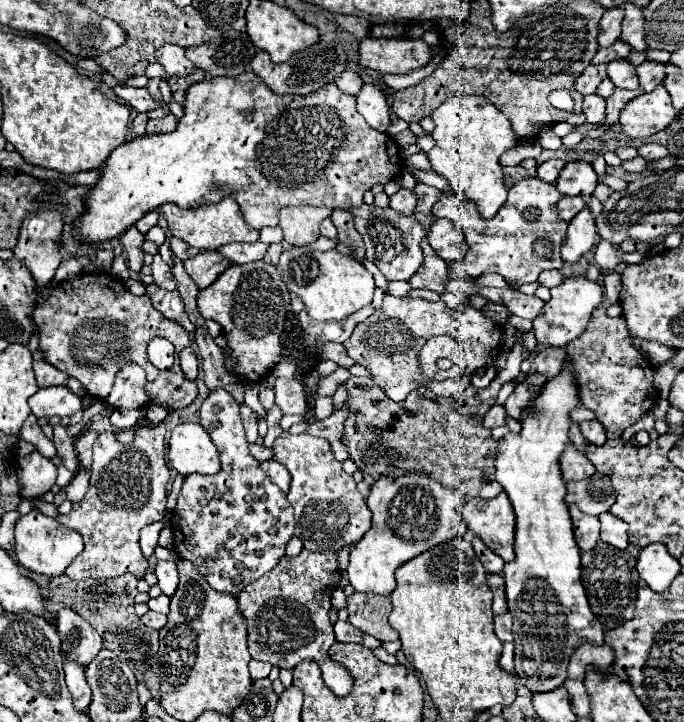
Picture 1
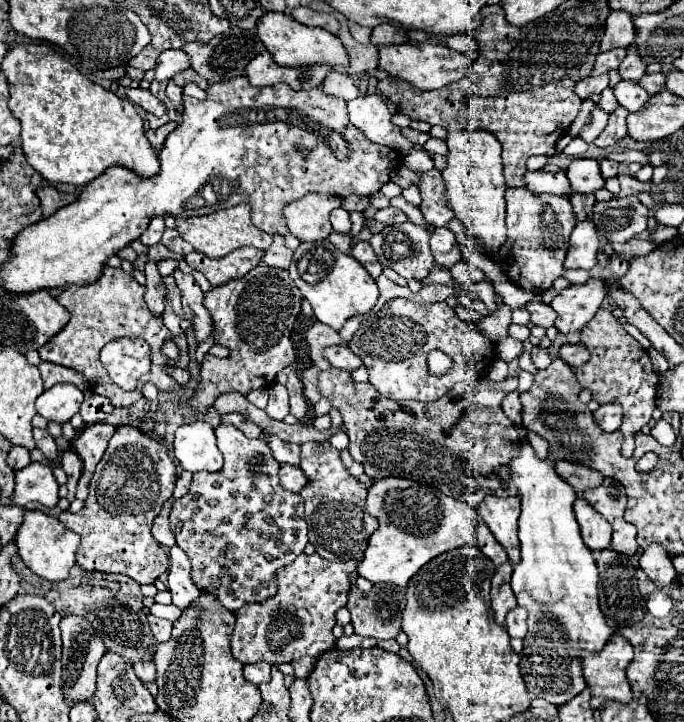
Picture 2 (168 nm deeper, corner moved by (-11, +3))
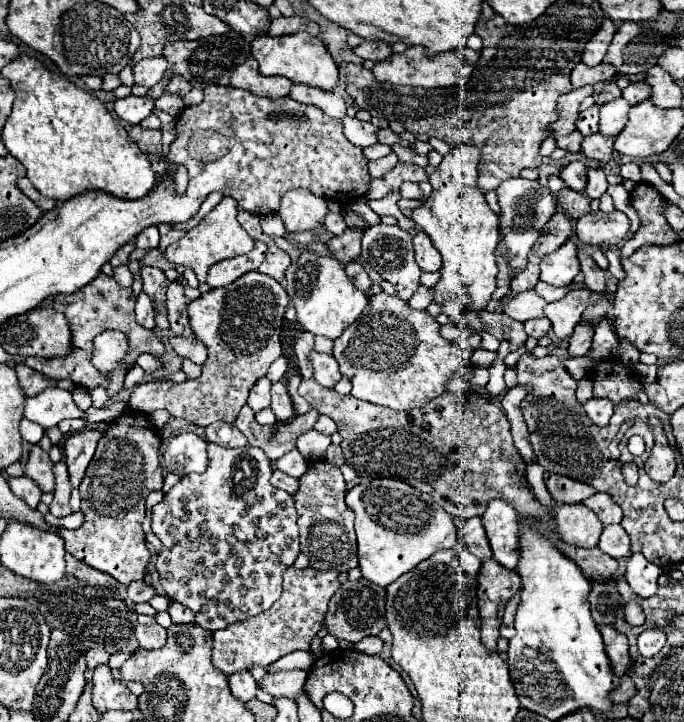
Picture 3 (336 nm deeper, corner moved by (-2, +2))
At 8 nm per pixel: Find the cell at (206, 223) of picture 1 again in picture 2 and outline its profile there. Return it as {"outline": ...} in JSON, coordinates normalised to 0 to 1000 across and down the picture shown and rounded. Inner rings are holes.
{"outline":[[[349,281],[338,289],[323,289],[314,292],[308,298],[297,298],[297,301],[256,301],[259,303],[259,320],[262,325],[282,339],[285,348],[308,356],[308,359],[320,359],[335,353],[341,345],[349,342],[373,342],[373,345],[393,345],[399,328],[382,317],[376,317],[367,309],[367,287],[361,281]]]}

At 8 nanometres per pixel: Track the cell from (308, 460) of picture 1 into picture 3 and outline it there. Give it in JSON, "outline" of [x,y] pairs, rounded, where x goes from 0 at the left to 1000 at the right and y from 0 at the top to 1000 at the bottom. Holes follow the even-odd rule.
{"outline":[[[477,637],[450,640],[447,657],[439,662],[439,679],[430,684],[439,729],[439,762],[450,770],[453,784],[462,789],[509,792],[523,784],[520,773],[520,737],[518,709],[503,695],[506,668],[497,648]]]}

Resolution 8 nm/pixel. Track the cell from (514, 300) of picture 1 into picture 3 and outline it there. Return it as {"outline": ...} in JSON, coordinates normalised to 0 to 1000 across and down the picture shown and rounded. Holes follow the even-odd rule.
{"outline":[[[781,440],[781,443],[769,443],[766,446],[766,457],[769,457],[769,463],[772,465],[778,465],[778,468],[792,468],[792,465],[798,465],[801,460],[804,460],[804,443],[801,440]]]}

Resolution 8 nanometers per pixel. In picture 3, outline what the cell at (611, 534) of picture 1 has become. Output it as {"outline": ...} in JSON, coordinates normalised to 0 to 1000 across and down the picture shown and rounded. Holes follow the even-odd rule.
{"outline":[[[892,726],[892,729],[883,729],[883,737],[877,742],[877,753],[874,759],[895,770],[898,776],[906,776],[906,773],[915,773],[921,767],[921,742],[915,740],[915,734],[909,734],[906,726]]]}

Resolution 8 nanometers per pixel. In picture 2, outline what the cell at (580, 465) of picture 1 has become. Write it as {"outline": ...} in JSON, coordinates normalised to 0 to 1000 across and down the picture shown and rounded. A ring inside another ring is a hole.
{"outline":[[[814,639],[811,652],[817,661],[823,661],[823,666],[829,666],[841,677],[844,686],[855,683],[858,677],[876,675],[882,669],[879,655],[870,655],[867,650],[858,650],[852,644],[832,644],[829,639]]]}

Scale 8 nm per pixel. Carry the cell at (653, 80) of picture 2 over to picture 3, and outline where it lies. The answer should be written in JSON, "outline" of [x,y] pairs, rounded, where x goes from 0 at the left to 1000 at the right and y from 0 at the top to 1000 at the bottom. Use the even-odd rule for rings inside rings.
{"outline":[[[924,114],[909,125],[909,136],[915,136],[921,144],[936,144],[950,136],[950,119],[944,119],[944,114]]]}

